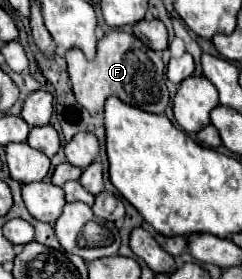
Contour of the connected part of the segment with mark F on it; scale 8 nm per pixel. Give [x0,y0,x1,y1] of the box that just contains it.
[67,30,169,114]

